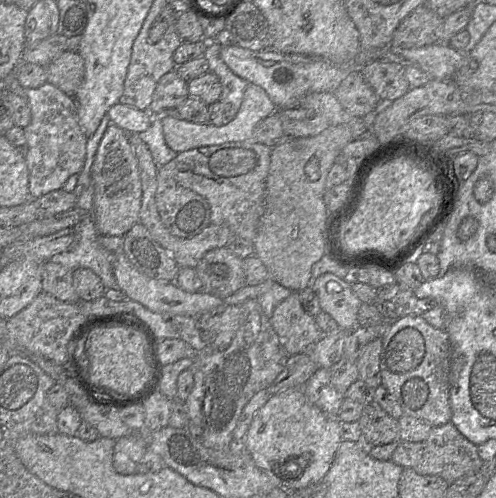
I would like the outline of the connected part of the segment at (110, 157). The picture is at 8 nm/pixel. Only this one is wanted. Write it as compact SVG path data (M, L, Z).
M110 124L103 134L91 167L91 177L94 186L92 216L98 234L124 236L139 222L142 185L129 134L114 124Z

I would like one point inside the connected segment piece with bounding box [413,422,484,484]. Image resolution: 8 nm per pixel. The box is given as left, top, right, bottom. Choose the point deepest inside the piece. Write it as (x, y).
(448, 454)

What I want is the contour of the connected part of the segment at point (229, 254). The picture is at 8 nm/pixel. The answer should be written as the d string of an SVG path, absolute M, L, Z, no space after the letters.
M226 246L206 252L194 269L202 283L202 291L217 297L226 298L245 286L243 259Z

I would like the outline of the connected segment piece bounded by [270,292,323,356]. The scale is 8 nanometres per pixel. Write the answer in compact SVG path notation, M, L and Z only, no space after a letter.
M299 292L276 306L270 323L289 356L308 351L323 336L314 317L304 310Z

